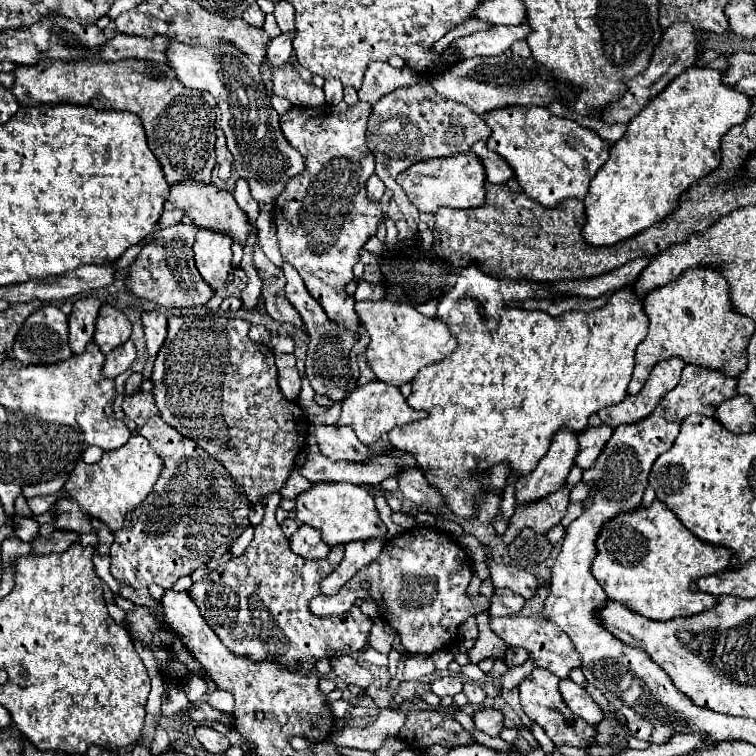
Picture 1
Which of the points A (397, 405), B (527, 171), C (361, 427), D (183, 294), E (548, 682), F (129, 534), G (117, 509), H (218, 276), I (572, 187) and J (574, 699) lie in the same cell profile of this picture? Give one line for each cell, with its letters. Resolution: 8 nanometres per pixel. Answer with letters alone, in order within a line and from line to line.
A C
B I
D
E
F
G
H
J

